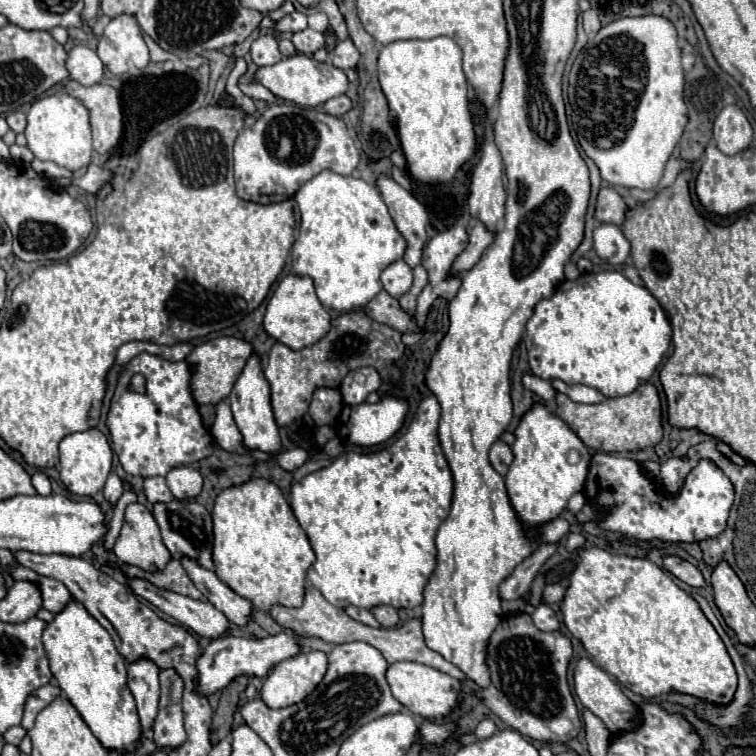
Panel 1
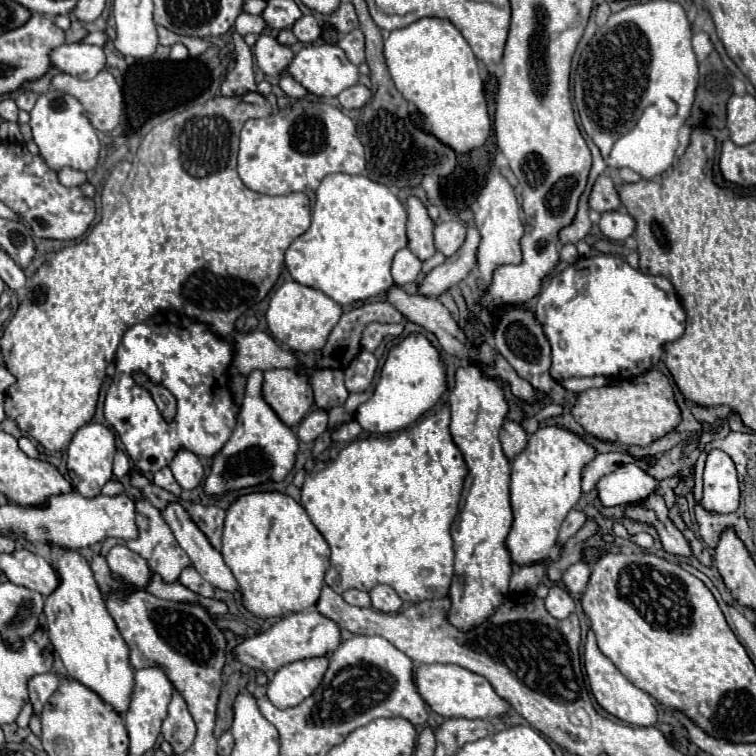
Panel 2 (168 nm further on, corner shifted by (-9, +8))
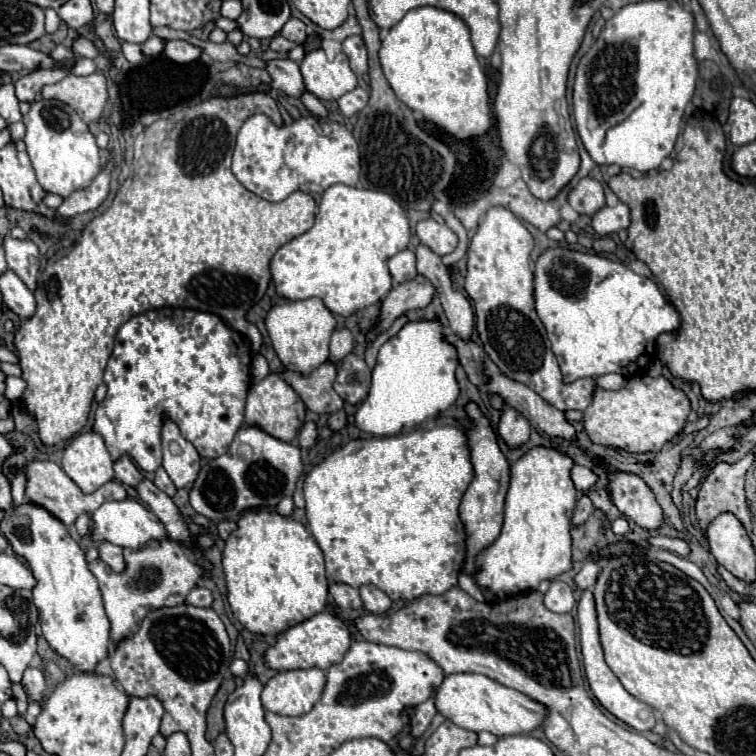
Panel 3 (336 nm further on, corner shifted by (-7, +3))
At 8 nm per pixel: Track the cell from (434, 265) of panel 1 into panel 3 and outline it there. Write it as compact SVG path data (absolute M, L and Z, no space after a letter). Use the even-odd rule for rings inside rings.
M421 220L415 226L419 242L427 248L431 248L437 256L445 256L455 250L457 236L453 230L449 230L445 224L439 224L435 220Z

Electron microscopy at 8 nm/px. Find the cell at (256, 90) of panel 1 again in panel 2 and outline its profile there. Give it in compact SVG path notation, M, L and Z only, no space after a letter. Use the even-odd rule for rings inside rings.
M285 75L285 77L281 77L279 79L279 87L285 91L285 95L289 95L289 97L293 97L293 99L299 99L299 97L303 97L307 91L299 85L299 83L295 83L289 75Z

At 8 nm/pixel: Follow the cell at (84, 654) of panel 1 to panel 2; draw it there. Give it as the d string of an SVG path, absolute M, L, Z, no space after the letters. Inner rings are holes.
M51 545L51 559L61 577L61 585L45 601L49 639L67 667L69 677L95 691L115 713L123 715L127 713L127 701L131 701L131 685L135 685L127 643L105 607L103 593L89 563L77 551L57 545Z

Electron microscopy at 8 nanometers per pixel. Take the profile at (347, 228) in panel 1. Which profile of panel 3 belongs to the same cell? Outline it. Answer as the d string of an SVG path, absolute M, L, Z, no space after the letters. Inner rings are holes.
M335 184L323 192L313 228L281 246L271 258L275 292L293 302L317 296L331 314L347 318L391 290L387 260L407 248L409 236L409 220L389 194Z

